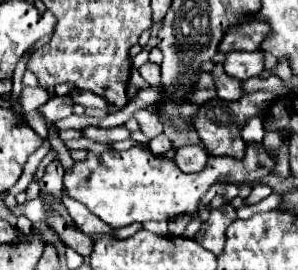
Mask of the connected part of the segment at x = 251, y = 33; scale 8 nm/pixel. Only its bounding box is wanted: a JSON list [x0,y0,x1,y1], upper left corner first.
[221,20,269,52]

